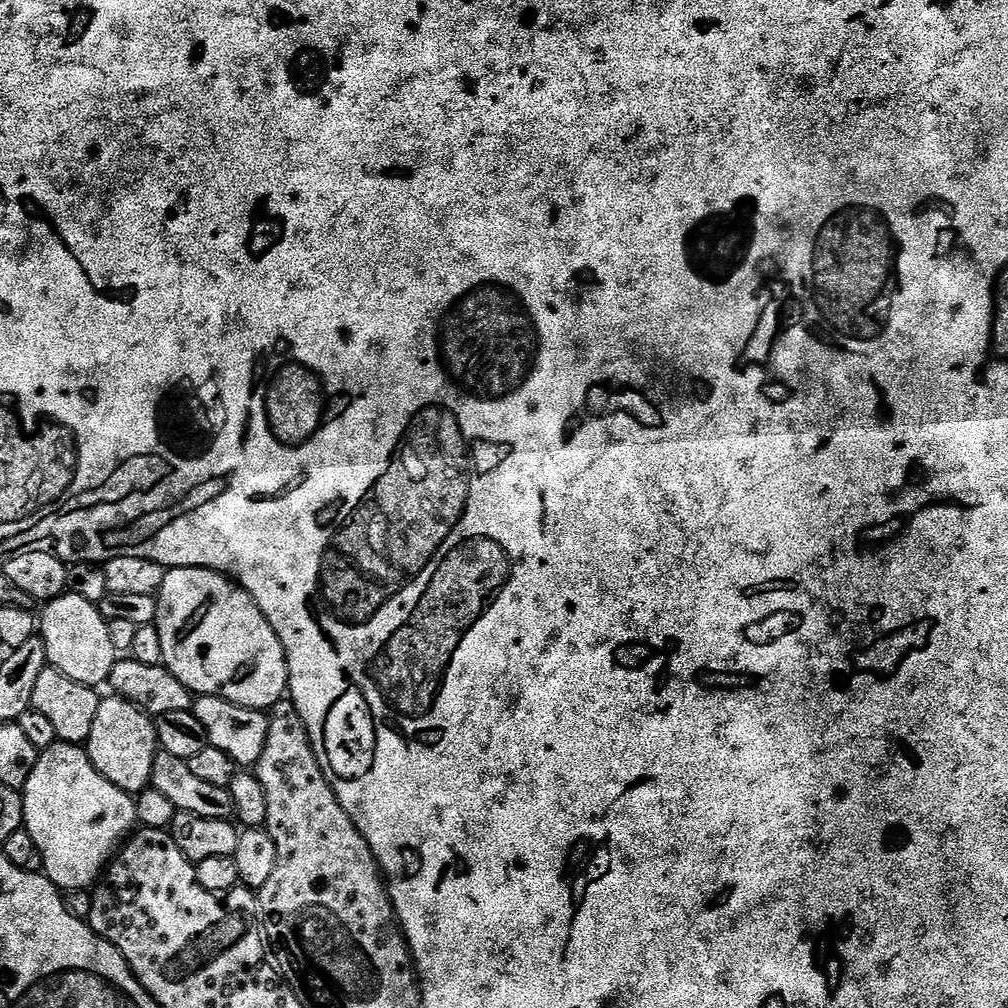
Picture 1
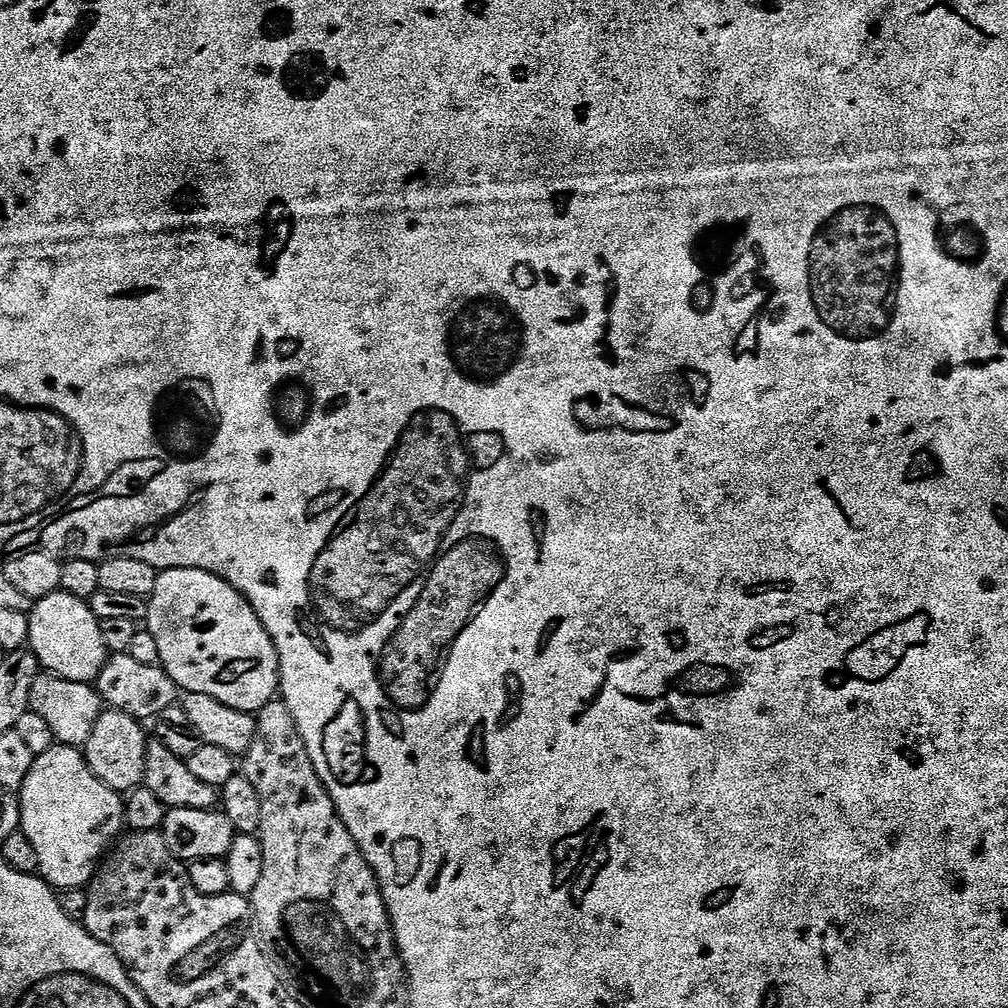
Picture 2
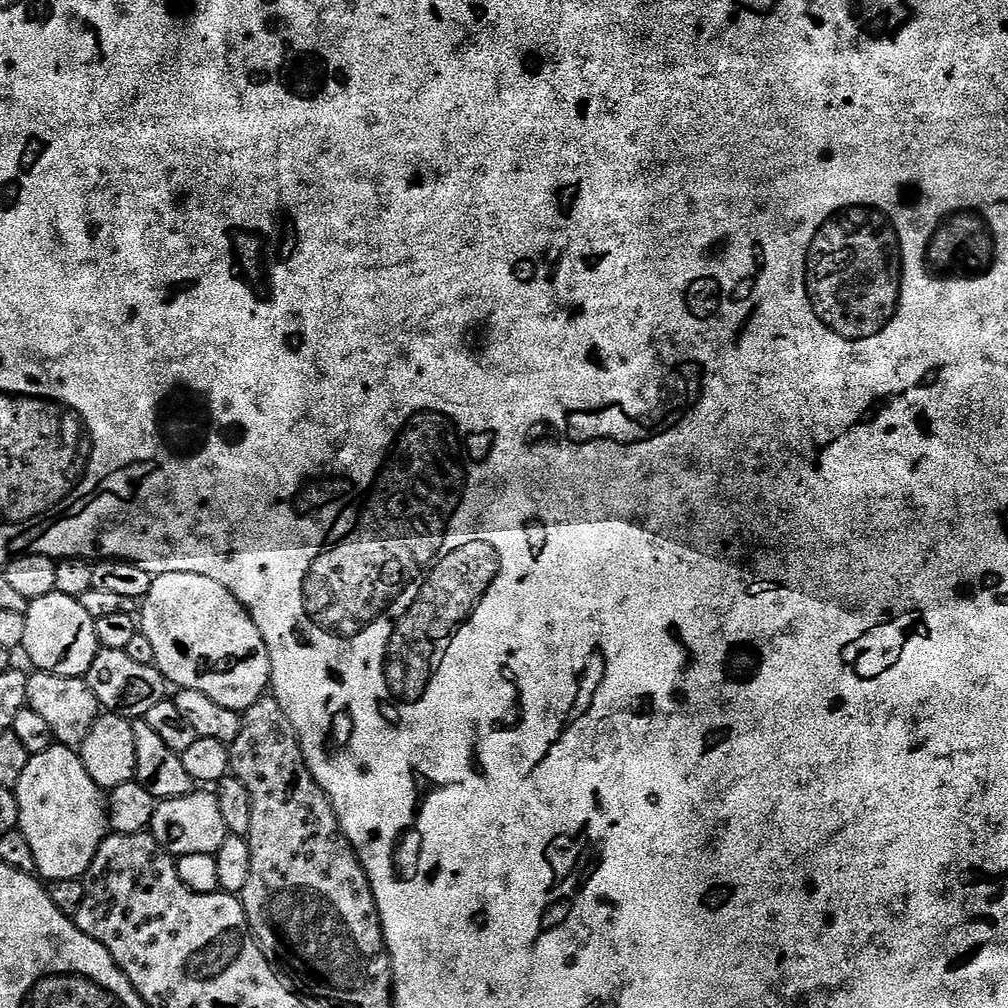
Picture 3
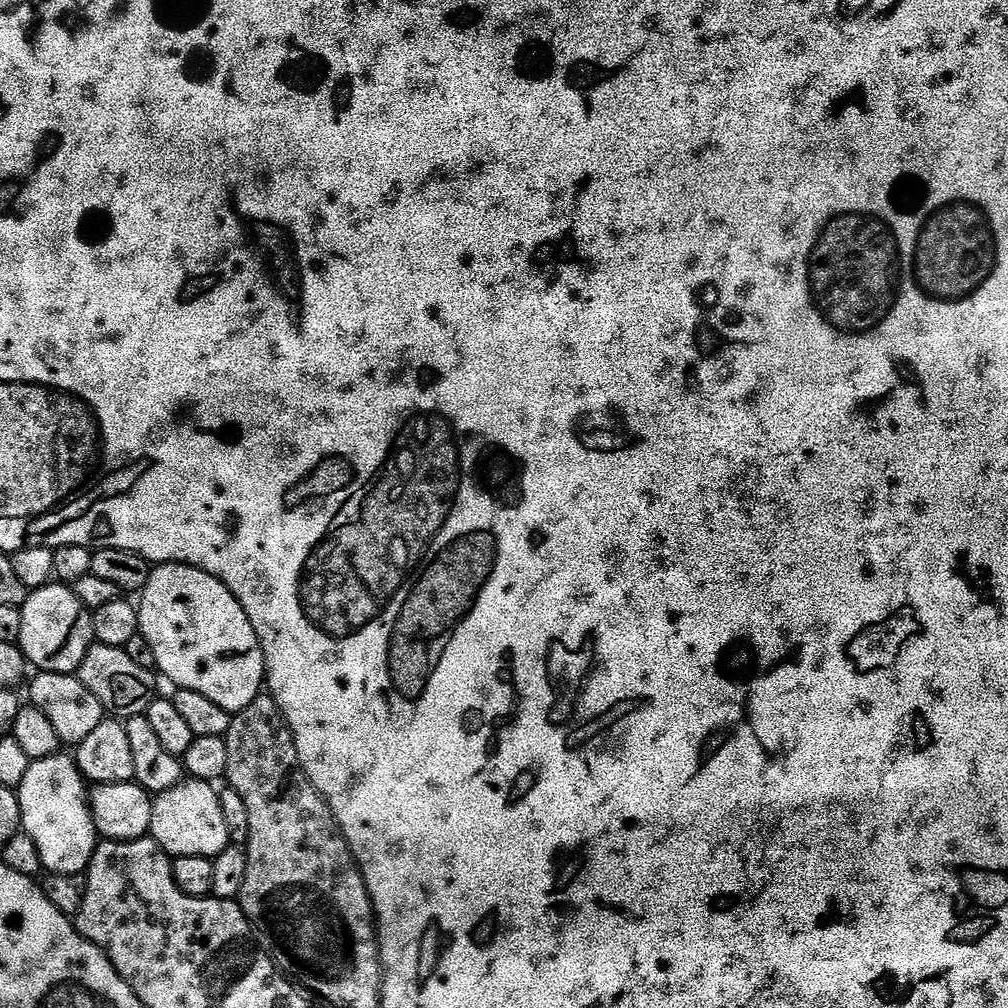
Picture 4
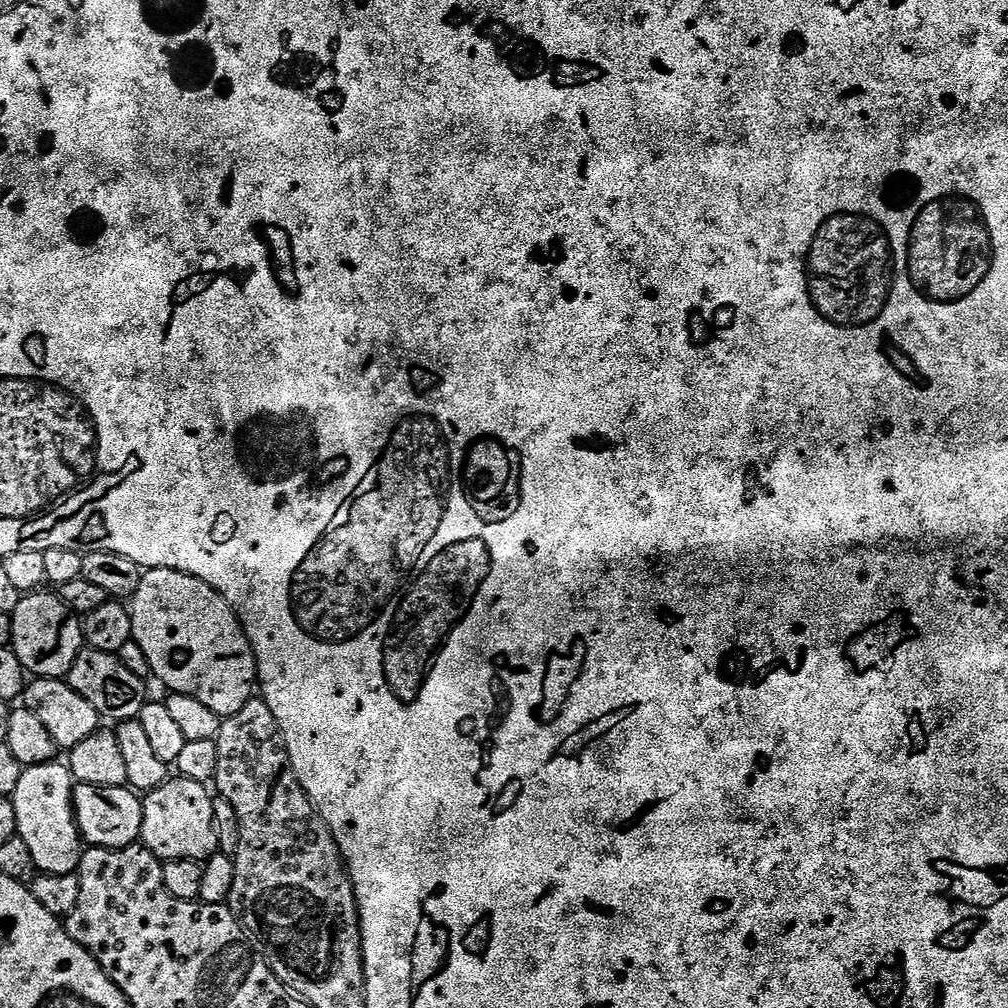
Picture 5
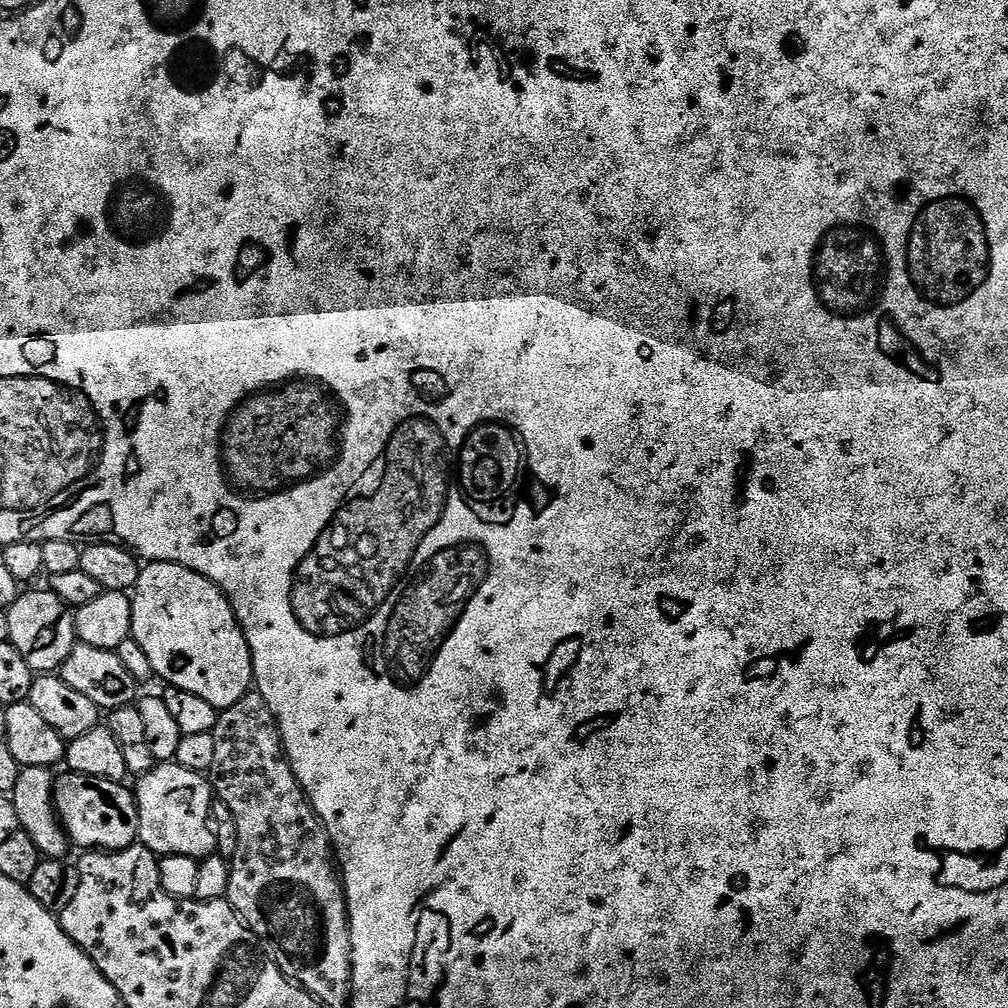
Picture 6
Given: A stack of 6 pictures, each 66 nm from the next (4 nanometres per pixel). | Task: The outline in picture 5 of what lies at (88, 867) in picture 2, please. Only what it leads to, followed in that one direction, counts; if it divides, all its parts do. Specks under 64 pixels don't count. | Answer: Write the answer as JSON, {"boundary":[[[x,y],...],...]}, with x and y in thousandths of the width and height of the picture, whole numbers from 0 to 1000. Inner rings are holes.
{"boundary":[[[63,756],[27,759],[11,788],[16,813],[16,828],[26,835],[30,849],[43,867],[69,867],[79,860],[85,844],[84,834],[75,818],[75,804],[71,800],[73,771]]]}

